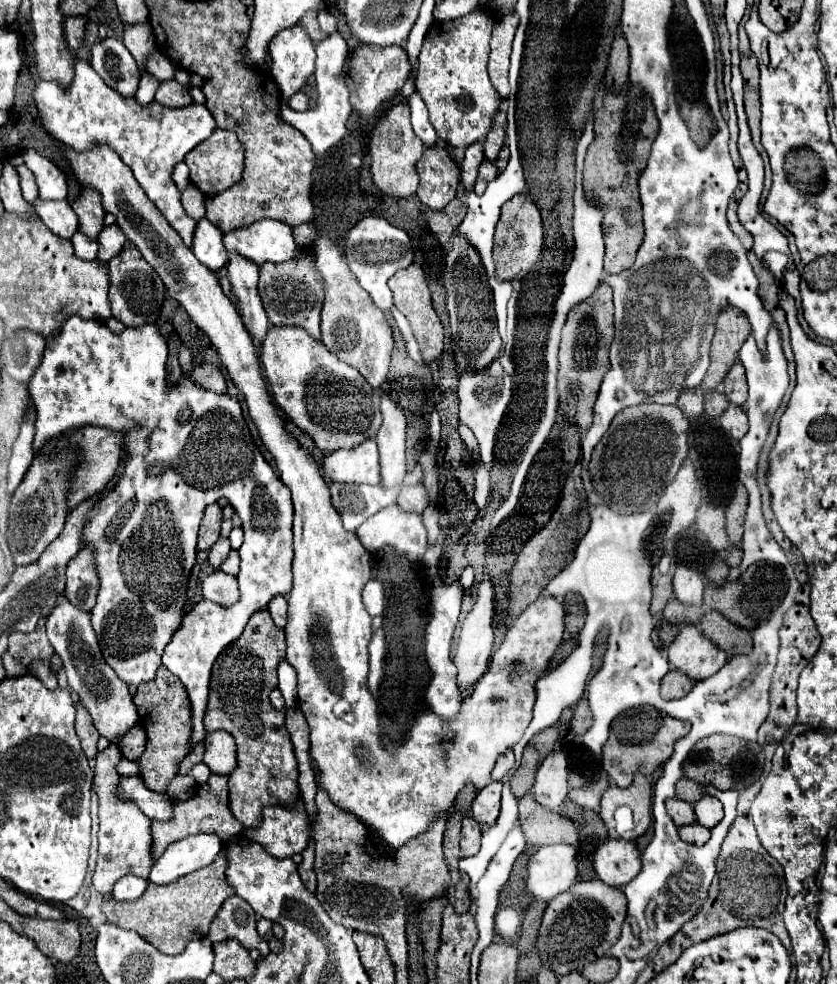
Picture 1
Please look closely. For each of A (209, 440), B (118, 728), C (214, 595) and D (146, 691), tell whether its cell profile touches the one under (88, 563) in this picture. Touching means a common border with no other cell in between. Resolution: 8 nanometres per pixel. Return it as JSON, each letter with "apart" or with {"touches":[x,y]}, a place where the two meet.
{"A":{"touches":[97,573]},"B":{"touches":[74,604]},"C":"apart","D":"apart"}

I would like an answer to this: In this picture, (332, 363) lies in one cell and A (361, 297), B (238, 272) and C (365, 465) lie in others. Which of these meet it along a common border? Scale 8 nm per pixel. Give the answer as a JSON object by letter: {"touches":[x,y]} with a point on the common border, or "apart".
{"A":{"touches":[348,364]},"B":{"touches":[264,340]},"C":{"touches":[350,447]}}

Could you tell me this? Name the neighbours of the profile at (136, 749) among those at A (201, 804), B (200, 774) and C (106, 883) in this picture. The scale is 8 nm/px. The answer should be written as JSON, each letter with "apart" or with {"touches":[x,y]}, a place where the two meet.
{"A":"apart","B":"apart","C":{"touches":[120,750]}}

